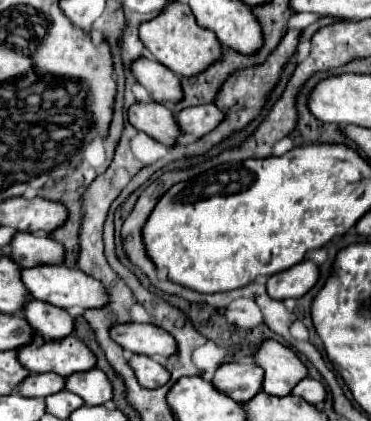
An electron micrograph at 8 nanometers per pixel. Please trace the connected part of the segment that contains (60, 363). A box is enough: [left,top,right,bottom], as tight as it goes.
[19,335,97,377]

